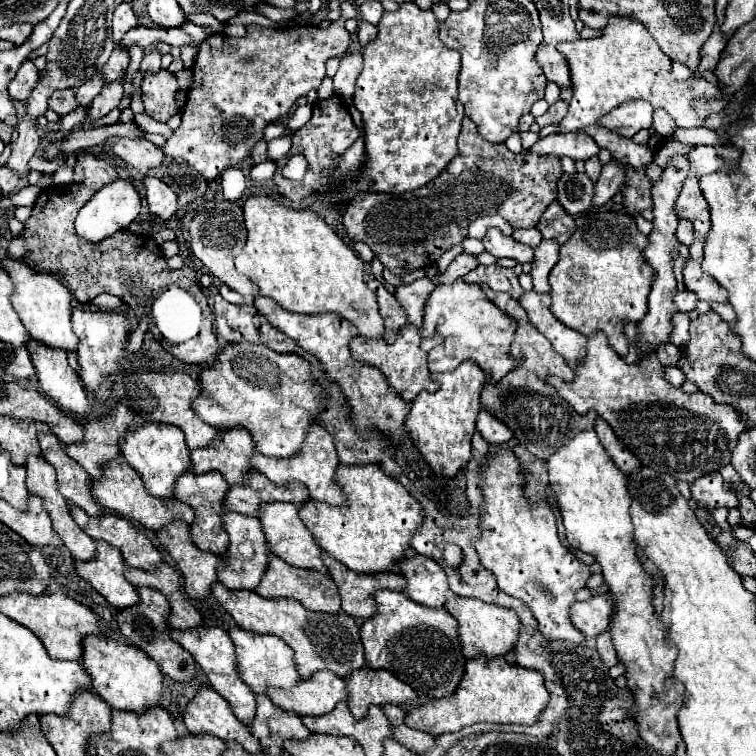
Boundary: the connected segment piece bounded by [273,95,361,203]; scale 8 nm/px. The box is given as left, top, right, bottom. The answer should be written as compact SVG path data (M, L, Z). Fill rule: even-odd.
M333 95L333 97L325 99L325 101L317 101L313 105L313 117L309 119L309 123L295 131L289 155L283 157L283 159L279 159L279 161L275 161L277 163L277 171L273 175L273 181L277 185L277 193L283 195L283 197L287 197L287 199L291 199L291 201L295 201L295 203L299 203L307 195L315 193L323 185L323 175L329 173L331 167L335 167L337 157L341 153L345 153L353 145L353 141L359 137L359 133L361 131L355 127L353 119L351 119L351 115L349 115L349 111L345 107L345 103L337 95ZM297 153L305 155L307 161L309 161L309 171L307 171L307 175L305 175L303 181L291 181L291 179L283 177L283 167L287 163L287 159L291 155L297 155Z

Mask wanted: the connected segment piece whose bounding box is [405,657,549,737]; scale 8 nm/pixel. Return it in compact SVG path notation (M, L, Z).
M477 657L467 661L461 685L451 697L431 699L407 711L405 723L411 729L431 733L433 737L443 733L455 733L473 723L515 723L515 725L535 725L545 705L549 703L549 691L543 685L543 675L519 665L509 665L505 657L485 659Z

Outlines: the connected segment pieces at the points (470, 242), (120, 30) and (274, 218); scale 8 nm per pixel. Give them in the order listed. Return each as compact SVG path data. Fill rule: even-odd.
M466 238L462 242L463 252L467 254L478 255L485 251L484 245L481 240L474 238Z
M129 3L117 5L113 11L113 39L115 39L115 43L119 43L121 37L125 35L125 31L129 31L133 27L137 27L137 17L135 17L131 5Z
M249 193L243 199L243 211L249 237L235 259L235 267L259 285L261 295L277 299L283 309L293 313L335 311L347 317L367 339L383 335L377 297L363 281L365 263L321 215L287 207L273 193Z

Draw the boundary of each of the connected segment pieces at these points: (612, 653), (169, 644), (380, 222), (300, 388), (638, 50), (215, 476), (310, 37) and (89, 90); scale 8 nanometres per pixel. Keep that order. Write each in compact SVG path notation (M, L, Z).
M605 631L605 633L601 633L601 635L597 637L597 651L599 651L599 655L601 655L601 661L603 661L607 667L613 667L613 665L619 663L619 657L617 657L617 651L615 651L615 647L613 647L613 643L611 643L611 633L609 633L609 631Z
M139 587L141 601L133 607L123 609L117 615L117 623L121 633L135 645L137 649L145 651L153 661L159 663L161 671L171 677L177 683L189 683L195 677L195 659L171 637L171 625L169 625L169 601L161 591L155 591L151 587Z
M469 117L463 119L459 155L425 187L403 193L357 193L343 215L343 227L353 241L363 241L395 275L433 265L449 247L467 237L467 227L481 215L503 215L513 229L531 229L551 201L557 199L557 179L563 169L553 155L511 153L477 133Z
M229 343L215 365L201 373L201 397L193 401L193 409L205 423L217 429L245 427L253 435L259 453L277 459L293 457L301 449L309 427L319 423L319 415L327 405L329 397L325 389L311 377L311 363L299 355L275 353L273 349L255 343Z
M611 17L609 25L605 27L605 35L597 39L559 43L557 49L569 63L573 83L573 97L569 101L569 111L559 125L561 133L581 131L589 125L599 125L599 121L607 113L611 113L625 101L633 99L645 99L655 109L664 109L675 121L676 126L683 129L707 127L717 131L725 125L725 119L729 117L729 109L723 109L707 119L697 117L693 101L701 97L721 99L723 97L721 89L705 79L675 81L669 73L671 69L669 57L661 51L661 47L649 35L649 31L645 31L645 27L633 19Z
M187 471L177 479L175 499L183 501L183 503L187 503L195 509L195 523L191 525L191 539L201 551L209 551L209 553L215 553L215 555L225 555L225 551L229 547L229 539L227 539L229 535L225 533L223 519L221 519L221 515L227 513L225 501L223 501L227 491L229 491L229 483L225 483L225 477L221 477L219 473L195 475L195 473Z
M351 1L341 3L341 17L327 29L317 25L299 25L289 29L267 29L259 25L247 25L243 37L229 37L225 33L209 35L199 47L193 63L193 85L187 93L185 107L181 111L181 125L161 147L167 157L185 159L207 181L215 181L225 169L249 159L255 143L263 141L263 131L269 123L277 123L287 117L295 101L317 89L325 79L325 63L331 57L345 55L351 45L351 33L345 29L345 21L357 17L357 9Z
M93 77L93 79L85 81L83 85L75 87L73 91L75 91L77 105L79 105L79 107L87 107L87 105L93 101L93 97L101 91L101 87L103 87L103 85L105 85L105 81L103 81L101 77Z

